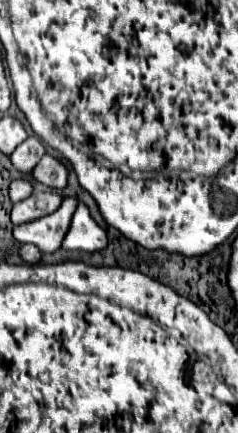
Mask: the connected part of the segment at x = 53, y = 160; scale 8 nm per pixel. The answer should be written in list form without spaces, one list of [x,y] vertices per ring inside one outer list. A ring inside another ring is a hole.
[[[46,154],[36,164],[32,174],[34,174],[34,178],[38,182],[42,182],[44,186],[54,188],[54,190],[64,190],[66,184],[68,184],[68,168],[66,168],[66,164],[62,160],[58,160],[56,156],[50,156],[50,154]]]

